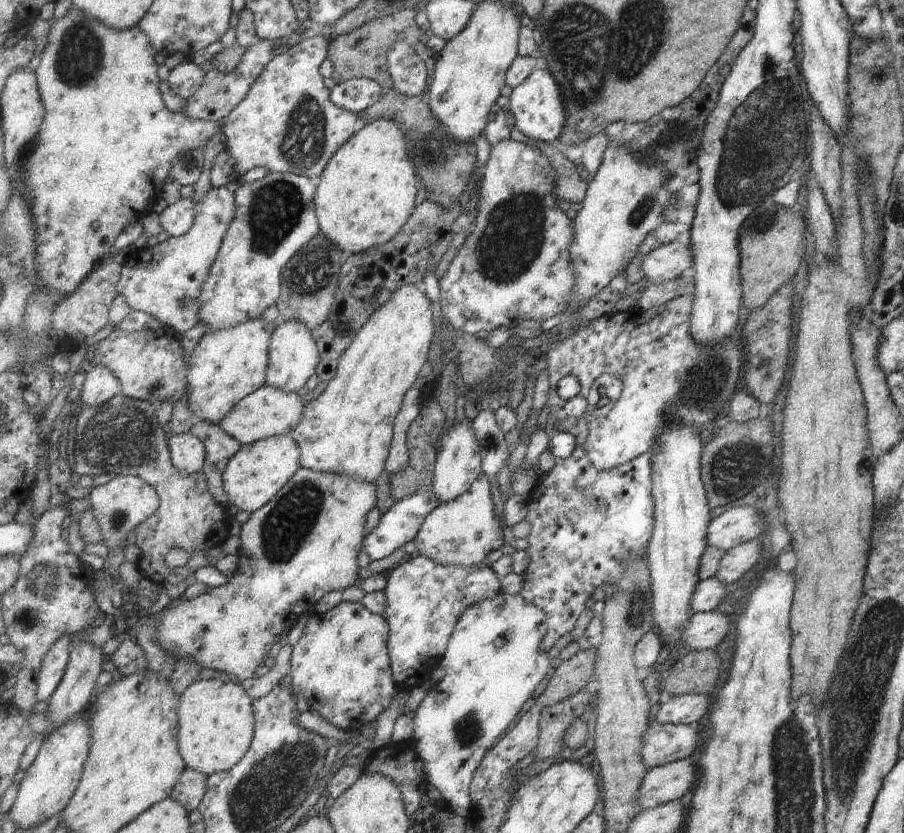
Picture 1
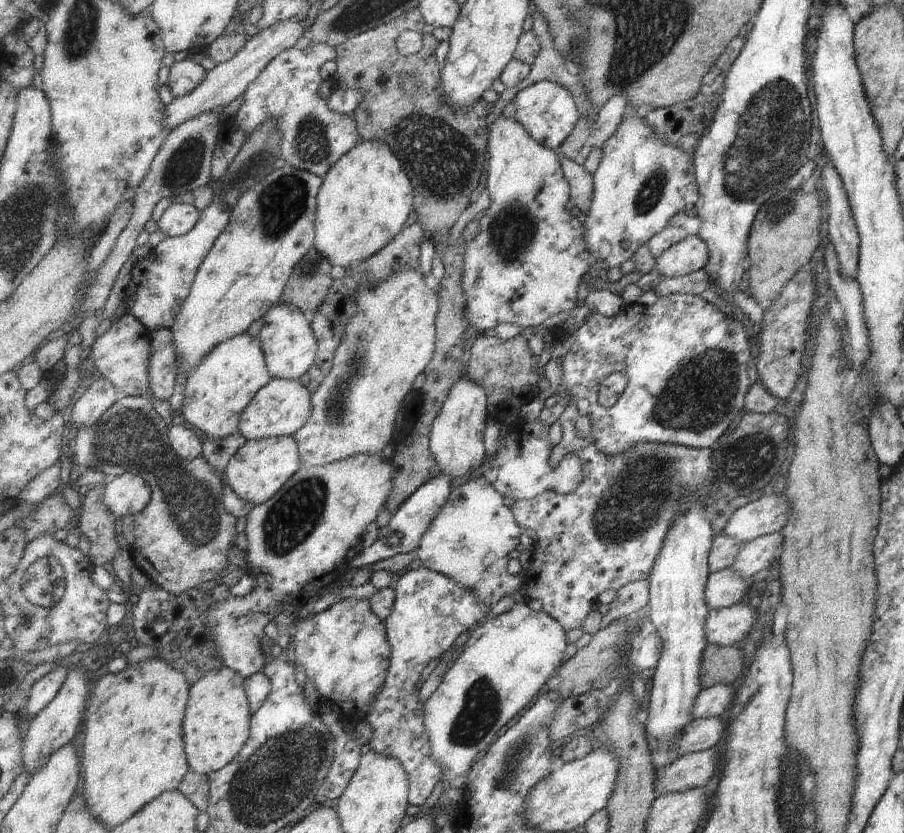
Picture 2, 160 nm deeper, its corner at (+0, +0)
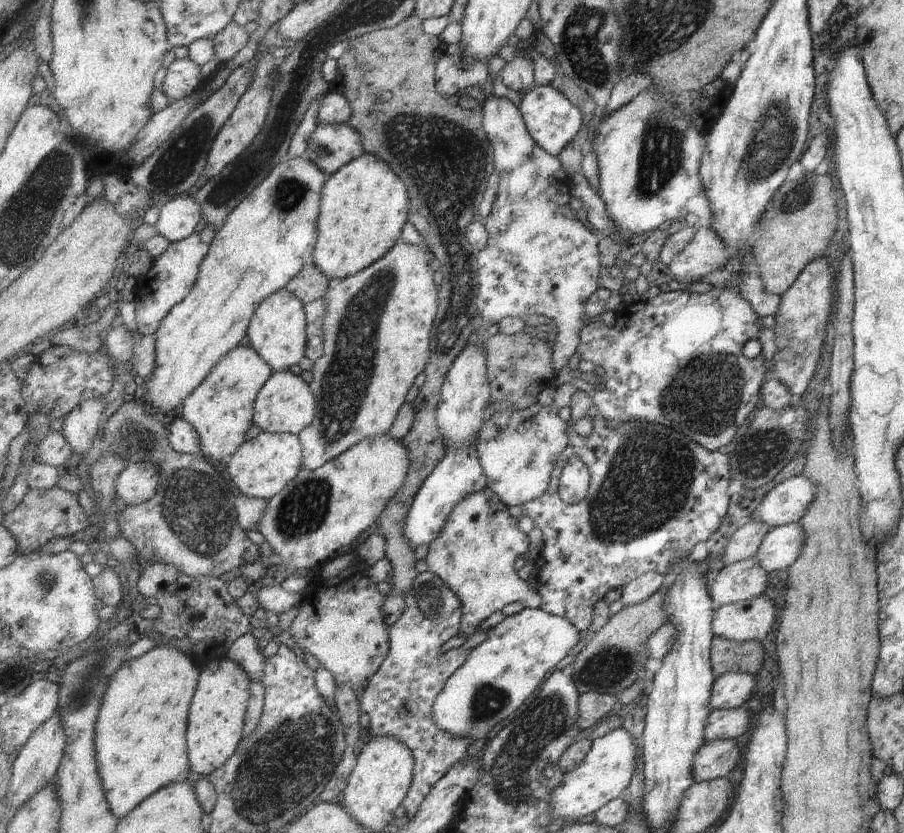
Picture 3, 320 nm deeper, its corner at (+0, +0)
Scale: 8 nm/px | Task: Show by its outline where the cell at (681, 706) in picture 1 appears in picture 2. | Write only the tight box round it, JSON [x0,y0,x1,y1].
[694,683,735,718]

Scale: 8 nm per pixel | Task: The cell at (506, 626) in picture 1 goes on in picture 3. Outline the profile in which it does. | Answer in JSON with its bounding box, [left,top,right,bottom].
[433,608,584,740]

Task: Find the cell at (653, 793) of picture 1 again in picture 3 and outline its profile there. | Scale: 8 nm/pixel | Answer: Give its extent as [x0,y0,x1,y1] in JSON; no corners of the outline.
[694,739,741,782]

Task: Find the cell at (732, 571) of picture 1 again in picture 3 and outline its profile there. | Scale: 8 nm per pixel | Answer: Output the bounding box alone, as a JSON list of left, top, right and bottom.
[756,524,803,572]

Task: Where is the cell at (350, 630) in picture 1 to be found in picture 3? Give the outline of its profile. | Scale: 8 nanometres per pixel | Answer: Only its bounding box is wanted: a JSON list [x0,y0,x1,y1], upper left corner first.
[289,577,390,695]

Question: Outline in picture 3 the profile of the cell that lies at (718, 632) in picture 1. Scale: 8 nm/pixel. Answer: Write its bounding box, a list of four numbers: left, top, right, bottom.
[712,595,773,643]

